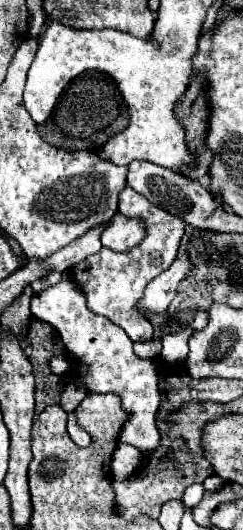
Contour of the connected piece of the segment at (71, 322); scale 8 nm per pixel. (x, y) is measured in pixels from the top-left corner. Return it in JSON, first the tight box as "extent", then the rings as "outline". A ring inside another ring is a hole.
{"extent":[30,272,160,454],"outline":[[[64,272],[60,284],[50,286],[32,296],[30,312],[52,324],[66,346],[66,352],[90,366],[88,374],[82,378],[84,386],[96,386],[98,392],[112,392],[120,398],[122,410],[128,414],[126,422],[118,432],[118,442],[136,446],[142,454],[148,454],[160,446],[160,430],[156,426],[156,410],[160,402],[156,364],[152,360],[142,360],[132,352],[132,340],[126,332],[86,308],[86,298],[80,288],[72,282],[70,272]]]}

